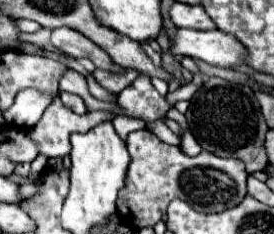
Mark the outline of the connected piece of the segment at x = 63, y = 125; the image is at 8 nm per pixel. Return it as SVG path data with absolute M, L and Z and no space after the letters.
M55 99L39 119L39 123L29 131L29 135L39 143L39 153L45 157L65 157L71 151L69 135L73 131L89 131L99 125L105 117L113 119L113 113L95 111L85 115L75 115L59 99Z

